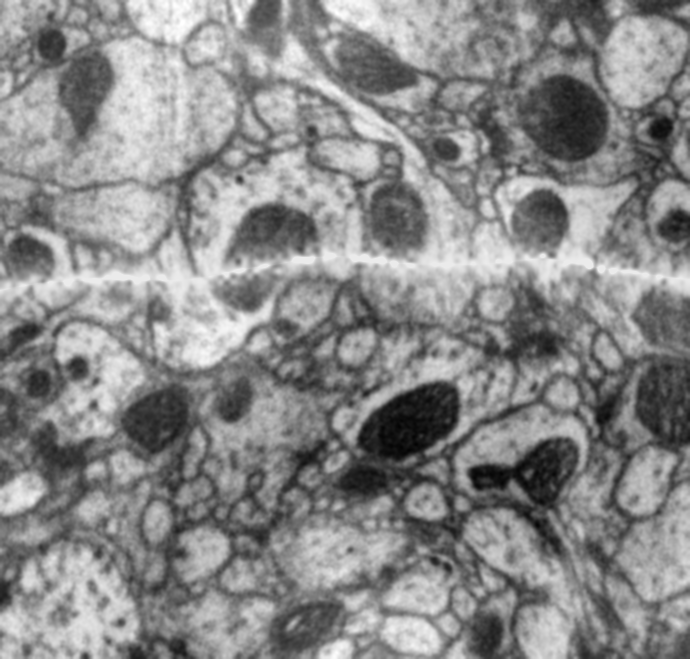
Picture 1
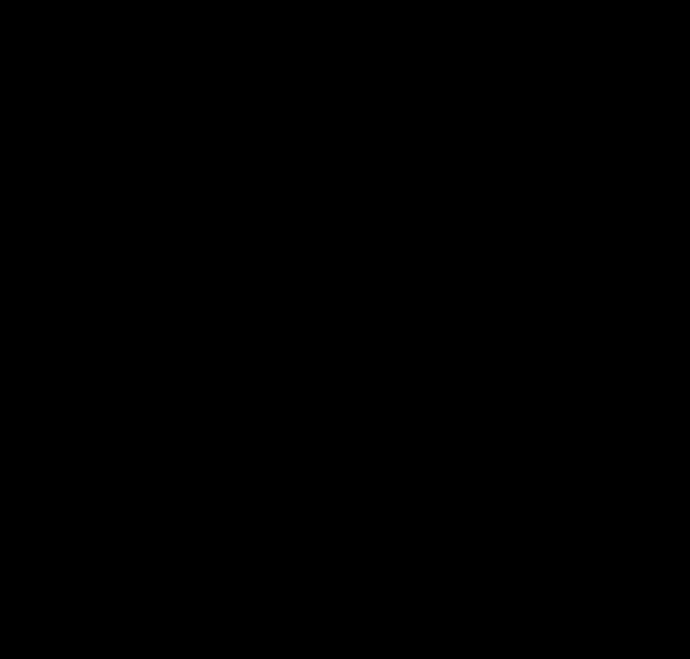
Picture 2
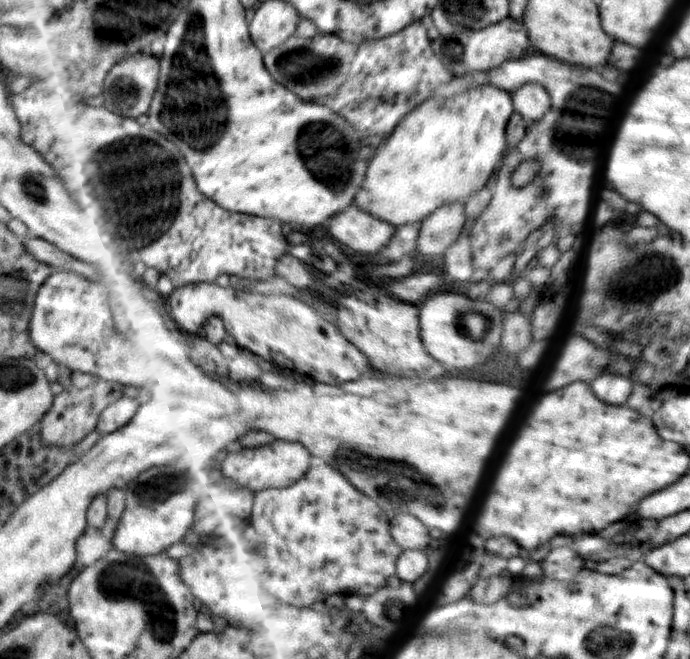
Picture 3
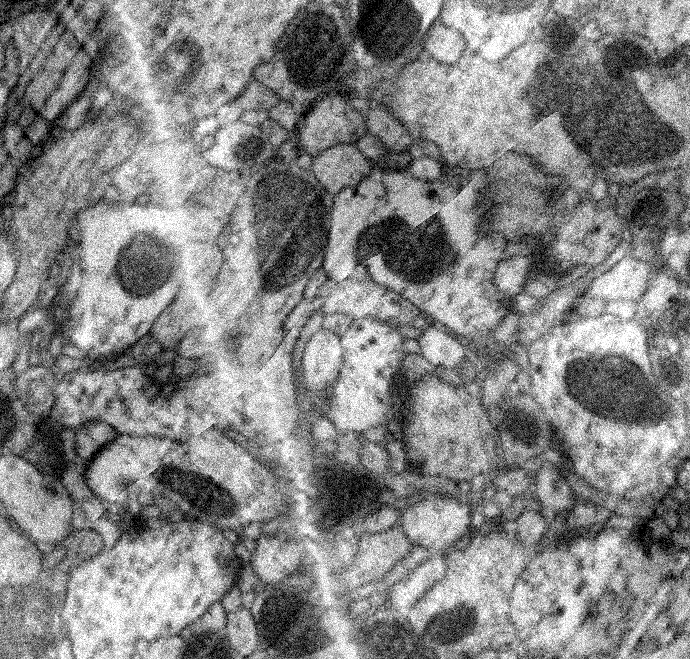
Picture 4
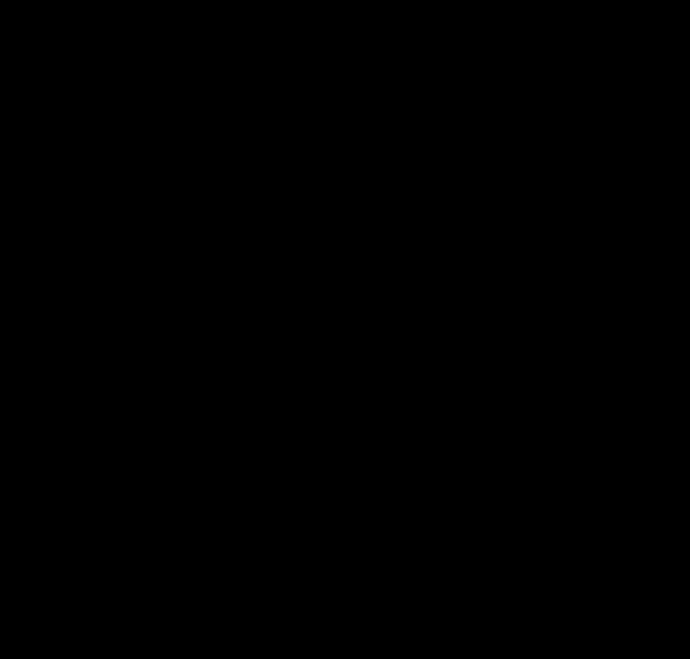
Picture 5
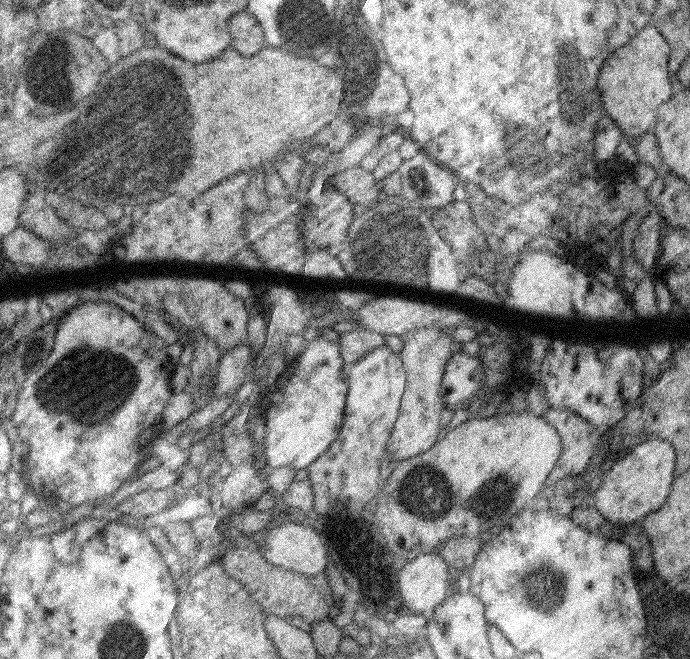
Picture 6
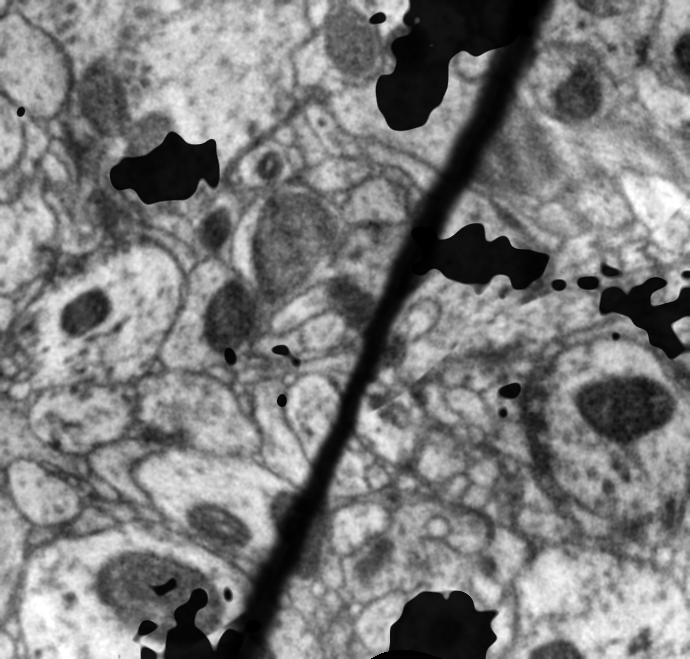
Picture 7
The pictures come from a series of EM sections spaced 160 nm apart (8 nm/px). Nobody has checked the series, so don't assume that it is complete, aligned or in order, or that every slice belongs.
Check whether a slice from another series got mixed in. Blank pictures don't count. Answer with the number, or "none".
3

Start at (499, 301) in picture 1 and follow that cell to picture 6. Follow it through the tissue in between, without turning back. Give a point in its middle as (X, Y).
(395, 312)

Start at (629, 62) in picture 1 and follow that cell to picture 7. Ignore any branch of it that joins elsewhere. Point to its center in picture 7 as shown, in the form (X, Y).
(30, 68)

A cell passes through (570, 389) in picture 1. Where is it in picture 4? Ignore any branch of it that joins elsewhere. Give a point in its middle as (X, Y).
(91, 438)

